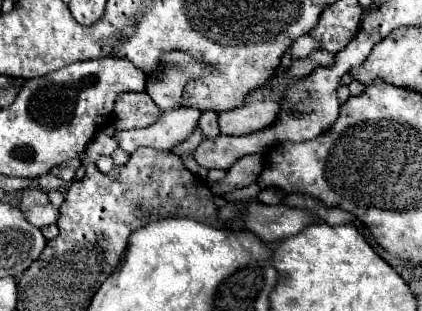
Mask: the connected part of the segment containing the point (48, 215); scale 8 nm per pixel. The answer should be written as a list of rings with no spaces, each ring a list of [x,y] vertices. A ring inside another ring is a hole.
[[[26,189],[26,191],[22,191],[22,195],[18,197],[16,207],[20,207],[26,221],[36,225],[38,229],[58,221],[58,207],[54,207],[48,201],[46,191],[42,191],[42,189]]]

